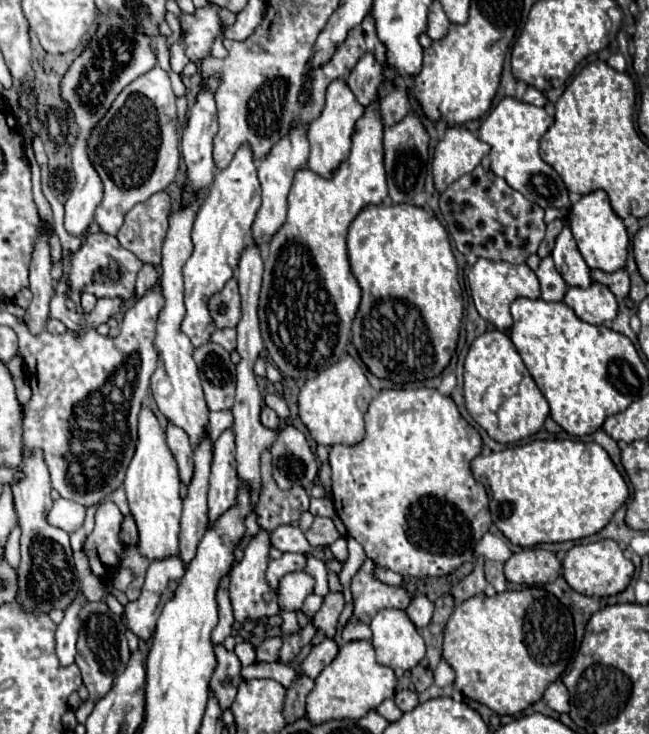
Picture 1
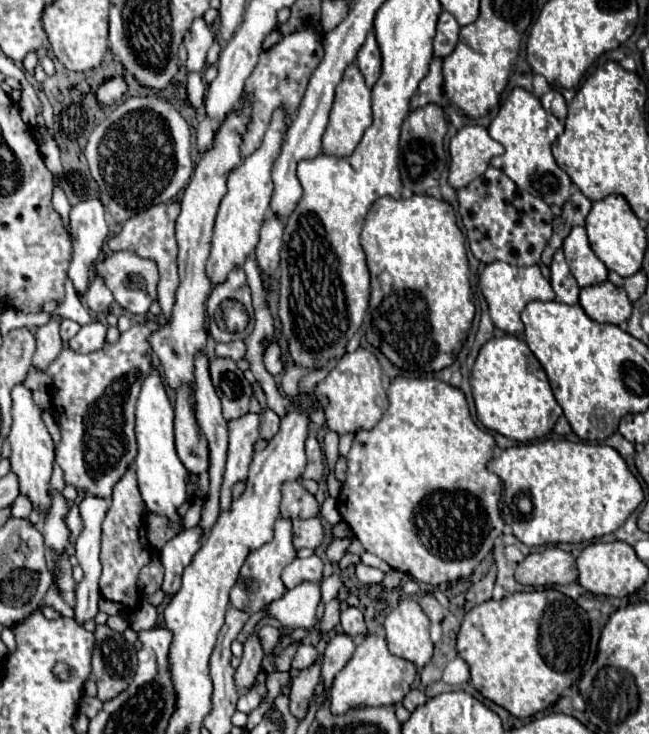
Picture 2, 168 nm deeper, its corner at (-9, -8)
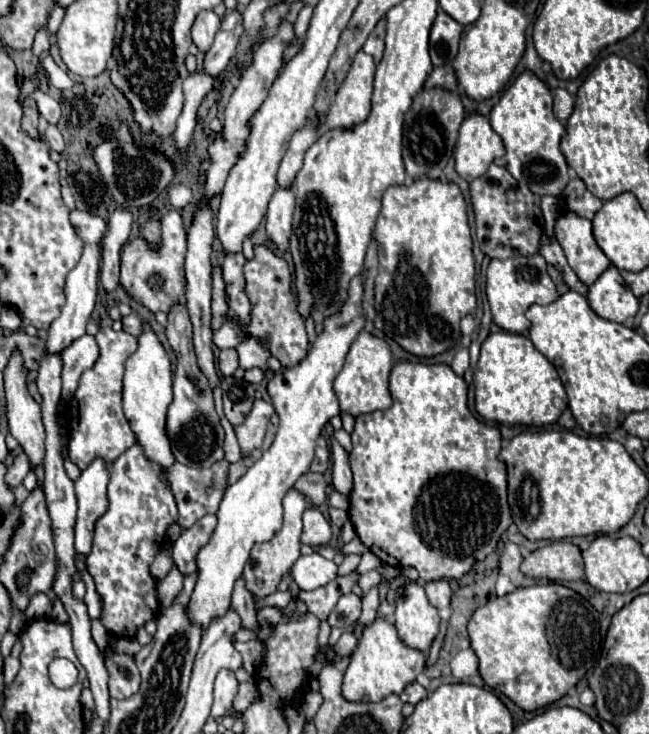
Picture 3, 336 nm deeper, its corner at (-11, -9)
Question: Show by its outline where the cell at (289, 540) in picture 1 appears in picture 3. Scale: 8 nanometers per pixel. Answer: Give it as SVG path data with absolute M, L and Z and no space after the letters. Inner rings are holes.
M307 508L303 514L301 542L313 548L319 548L319 546L325 546L329 540L331 540L329 520L317 508Z

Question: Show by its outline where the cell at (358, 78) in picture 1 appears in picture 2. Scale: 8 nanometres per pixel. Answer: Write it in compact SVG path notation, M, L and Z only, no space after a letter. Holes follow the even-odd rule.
M369 31L363 47L359 49L357 65L359 65L361 73L365 75L367 85L373 87L375 81L377 81L377 77L379 77L379 71L381 71L381 51L379 51L379 47L377 47L375 33L373 33L373 31Z

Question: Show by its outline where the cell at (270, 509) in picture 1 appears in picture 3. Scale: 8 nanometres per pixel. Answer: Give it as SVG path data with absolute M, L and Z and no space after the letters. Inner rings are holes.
M305 472L305 474L295 482L295 490L301 492L315 508L319 508L319 506L327 500L325 480L323 480L321 474L315 474L315 472Z

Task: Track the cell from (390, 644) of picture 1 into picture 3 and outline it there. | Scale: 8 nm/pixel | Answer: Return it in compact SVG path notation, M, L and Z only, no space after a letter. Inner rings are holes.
M409 582L405 586L405 596L395 606L395 628L405 646L429 652L439 632L439 612L427 602L421 584Z

